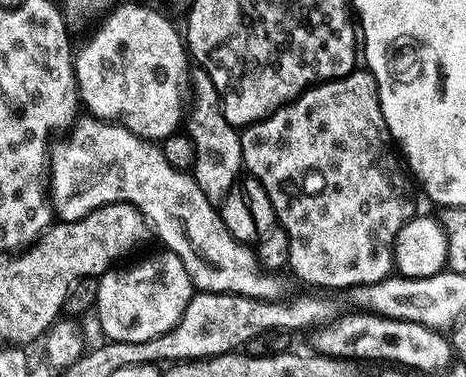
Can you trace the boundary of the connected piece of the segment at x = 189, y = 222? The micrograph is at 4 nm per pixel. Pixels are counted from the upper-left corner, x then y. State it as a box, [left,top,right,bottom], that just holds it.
[51,116,281,299]

